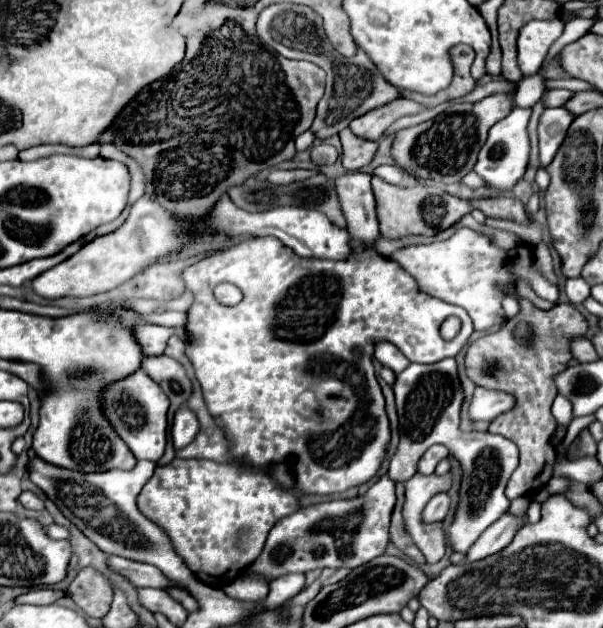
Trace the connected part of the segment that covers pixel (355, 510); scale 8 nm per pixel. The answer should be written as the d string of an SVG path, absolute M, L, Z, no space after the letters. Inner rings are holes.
M389 475L379 477L377 483L373 483L365 495L359 495L355 499L335 499L335 501L325 501L309 507L299 507L295 513L289 517L283 517L267 537L267 543L261 551L261 555L247 567L247 573L233 581L231 585L225 587L225 593L233 599L239 601L253 601L259 603L267 597L269 593L269 583L277 577L289 575L289 573L307 573L313 569L355 569L359 565L369 563L377 555L383 555L387 545L389 545L389 523L391 523L391 513L395 507L395 483L389 479Z

